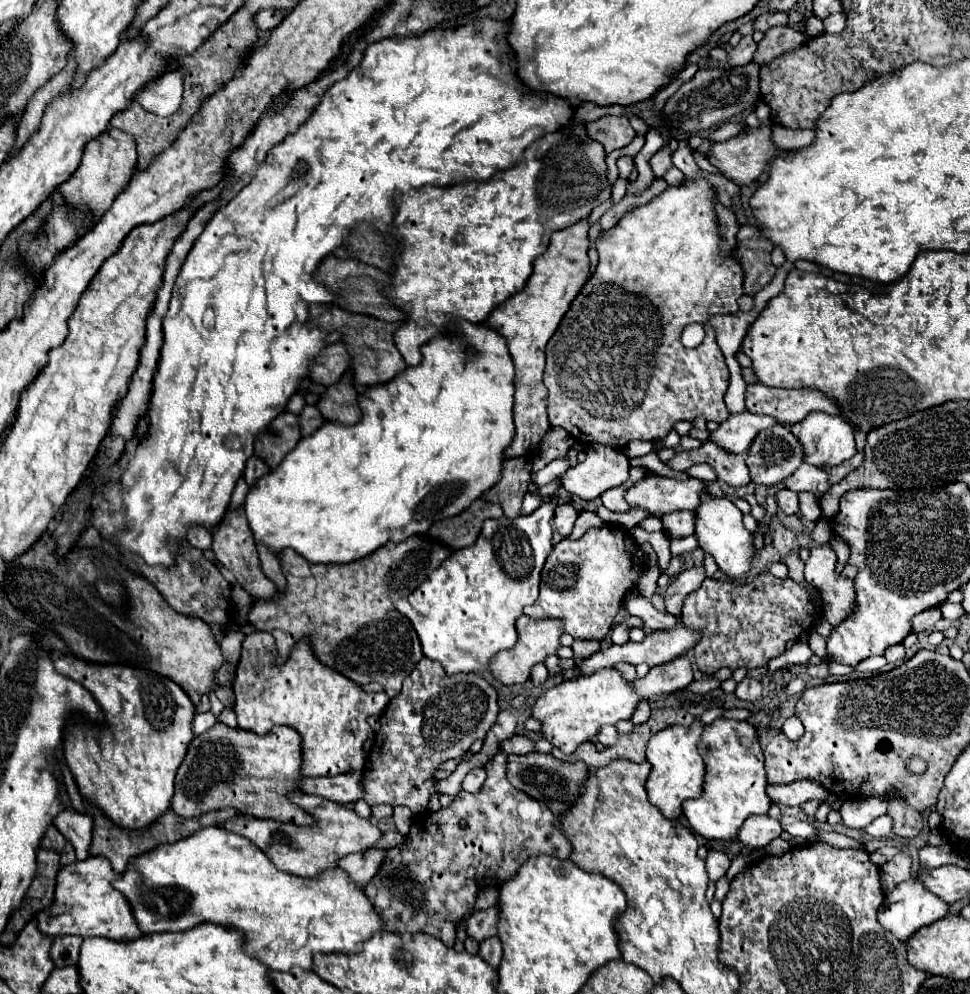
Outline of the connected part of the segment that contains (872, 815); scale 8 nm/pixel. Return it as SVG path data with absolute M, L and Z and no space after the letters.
M845 800L839 808L843 824L853 830L865 828L885 812L887 812L887 800Z

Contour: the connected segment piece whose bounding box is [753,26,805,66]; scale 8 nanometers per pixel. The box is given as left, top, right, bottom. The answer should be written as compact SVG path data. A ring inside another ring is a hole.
M777 26L771 28L769 32L765 32L765 38L759 42L759 48L753 56L753 62L763 66L769 64L769 60L773 62L775 58L783 56L785 52L791 52L795 48L799 48L805 40L803 32L797 32L789 26Z

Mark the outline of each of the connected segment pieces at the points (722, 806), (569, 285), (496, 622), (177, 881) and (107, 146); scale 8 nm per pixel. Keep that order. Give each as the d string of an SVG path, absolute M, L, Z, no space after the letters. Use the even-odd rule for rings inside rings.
M717 718L703 728L699 752L705 762L703 794L695 800L685 800L683 814L689 826L705 840L733 840L747 816L767 814L771 806L765 792L767 780L757 732L749 722Z
M583 218L577 224L551 234L549 248L535 260L535 270L527 280L527 286L513 294L501 308L497 308L487 324L507 338L509 352L515 364L515 438L507 448L507 458L535 458L541 438L551 428L547 422L547 388L543 384L545 346L557 330L561 318L569 310L573 298L581 292L589 278L589 220Z
M541 504L533 514L507 518L501 516L497 520L485 520L481 534L475 544L469 548L455 550L443 564L433 570L427 580L409 594L405 600L395 604L395 608L407 616L419 636L423 654L431 660L443 664L447 674L457 672L483 672L487 670L489 660L503 648L511 648L517 642L515 620L523 614L523 608L533 604L539 596L539 574L543 564L551 552L551 524L553 514L545 514L545 504Z
M217 826L201 828L175 844L161 844L151 852L129 860L125 872L113 880L113 888L129 902L143 934L181 932L203 922L221 924L243 934L245 954L279 972L289 972L291 968L311 970L315 952L359 952L369 936L383 930L381 918L377 918L369 898L339 868L325 870L315 878L279 872L261 850L249 844L249 840Z
M117 128L105 130L101 136L93 138L85 144L81 164L77 172L59 186L63 198L71 206L87 208L93 216L93 222L99 220L99 216L105 214L105 210L111 208L115 196L125 188L125 184L131 180L137 164L137 152L135 152L135 140L131 134L121 132Z

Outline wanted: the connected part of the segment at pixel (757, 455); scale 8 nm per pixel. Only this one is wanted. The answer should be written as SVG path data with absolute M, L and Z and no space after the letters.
M775 424L761 430L747 450L747 468L755 484L781 484L803 464L801 444L787 426Z

